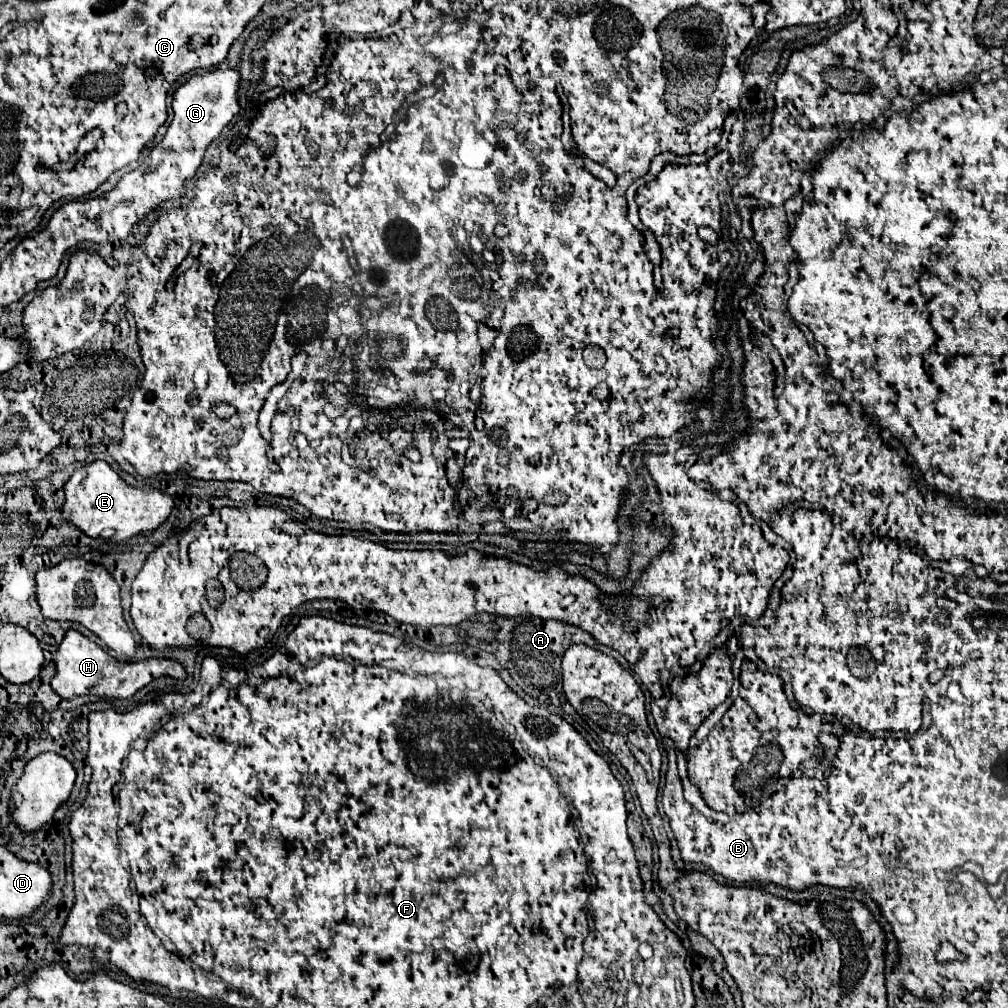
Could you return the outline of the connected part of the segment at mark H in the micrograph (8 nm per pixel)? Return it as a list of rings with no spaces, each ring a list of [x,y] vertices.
[[[69,628],[63,642],[59,644],[59,650],[55,654],[57,674],[51,680],[51,688],[63,696],[73,698],[81,694],[95,694],[99,698],[131,698],[139,688],[147,686],[157,676],[173,676],[173,678],[185,678],[185,668],[181,662],[171,658],[145,658],[135,662],[121,662],[109,656],[101,646],[91,642],[81,632]]]

